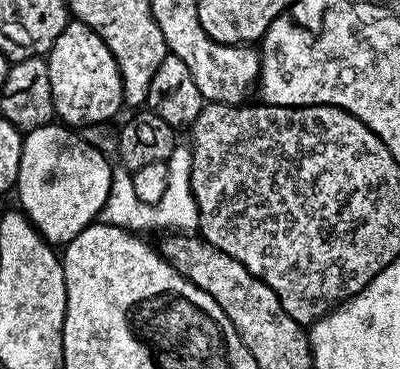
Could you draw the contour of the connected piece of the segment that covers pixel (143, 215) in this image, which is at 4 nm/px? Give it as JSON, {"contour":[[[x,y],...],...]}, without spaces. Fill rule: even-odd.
{"contour":[[[176,146],[173,150],[173,154],[170,158],[168,158],[167,162],[167,169],[169,170],[169,186],[165,186],[165,195],[161,198],[161,202],[157,202],[155,205],[152,205],[150,208],[136,208],[137,210],[134,210],[133,207],[131,207],[131,204],[133,205],[133,197],[131,195],[131,175],[128,172],[128,170],[122,166],[117,166],[112,169],[112,177],[111,177],[111,190],[109,194],[109,198],[106,200],[105,206],[102,208],[102,210],[99,212],[99,215],[97,217],[98,223],[105,224],[105,225],[115,225],[118,228],[125,228],[130,231],[138,232],[138,233],[145,233],[147,234],[147,231],[149,230],[157,230],[159,228],[167,228],[163,230],[170,230],[172,233],[175,234],[191,234],[198,229],[199,226],[199,211],[197,210],[197,202],[193,198],[193,190],[191,189],[191,150],[190,147],[187,146]]]}

